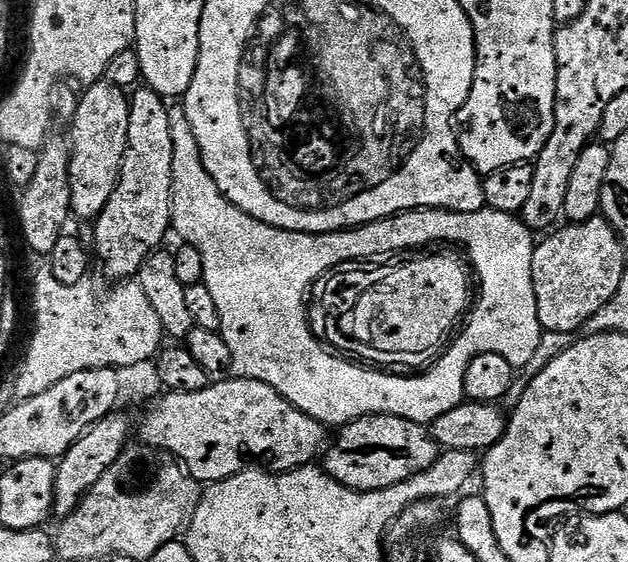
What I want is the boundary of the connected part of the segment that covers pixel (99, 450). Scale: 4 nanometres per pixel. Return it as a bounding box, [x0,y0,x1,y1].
[52,411,130,519]

